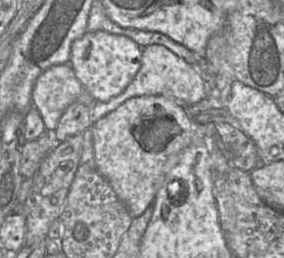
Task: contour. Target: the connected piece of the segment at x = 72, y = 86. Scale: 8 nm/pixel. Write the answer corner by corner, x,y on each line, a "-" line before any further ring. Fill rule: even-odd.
69,63
51,66
40,74
31,98
48,132
54,132
64,111
73,102
92,106
96,101
82,86

